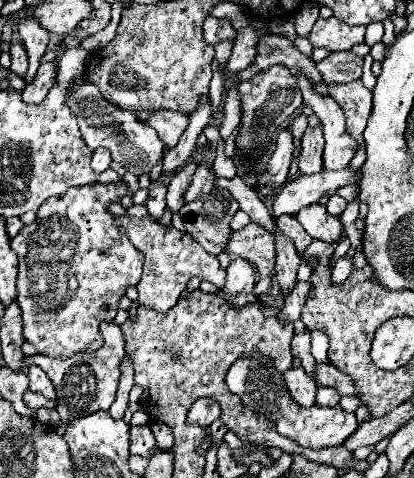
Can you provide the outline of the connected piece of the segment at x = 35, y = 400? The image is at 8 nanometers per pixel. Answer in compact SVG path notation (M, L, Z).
M25 392L25 404L29 406L29 408L33 408L33 410L39 410L39 408L55 408L57 406L57 402L55 400L47 400L47 398L43 398L43 396L39 396L39 394L35 394L35 392Z

